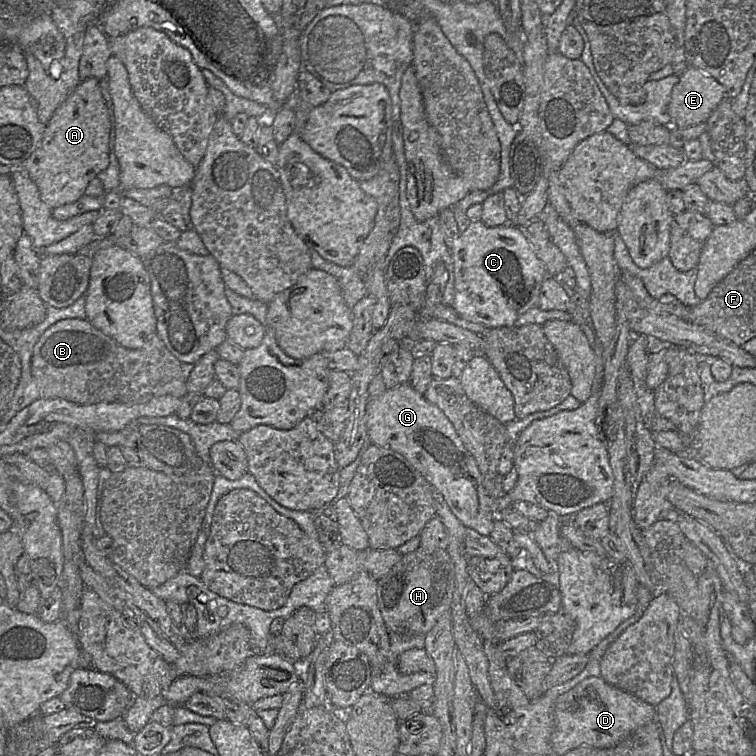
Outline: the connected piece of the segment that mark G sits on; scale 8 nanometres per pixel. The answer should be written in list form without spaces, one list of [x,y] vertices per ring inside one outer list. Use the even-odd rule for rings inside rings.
[[[410,382],[403,383],[369,397],[366,406],[366,428],[370,442],[401,454],[443,497],[449,509],[466,528],[490,537],[495,515],[483,485],[482,475],[474,457],[467,451],[452,423],[440,408],[417,392]]]

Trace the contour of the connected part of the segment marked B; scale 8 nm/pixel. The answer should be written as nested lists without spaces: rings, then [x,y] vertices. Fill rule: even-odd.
[[[69,318],[54,323],[42,334],[33,349],[31,374],[43,399],[60,398],[79,405],[101,402],[133,405],[163,395],[179,399],[185,396],[188,391],[181,365],[156,333],[141,348],[129,349],[95,328],[87,319]]]

